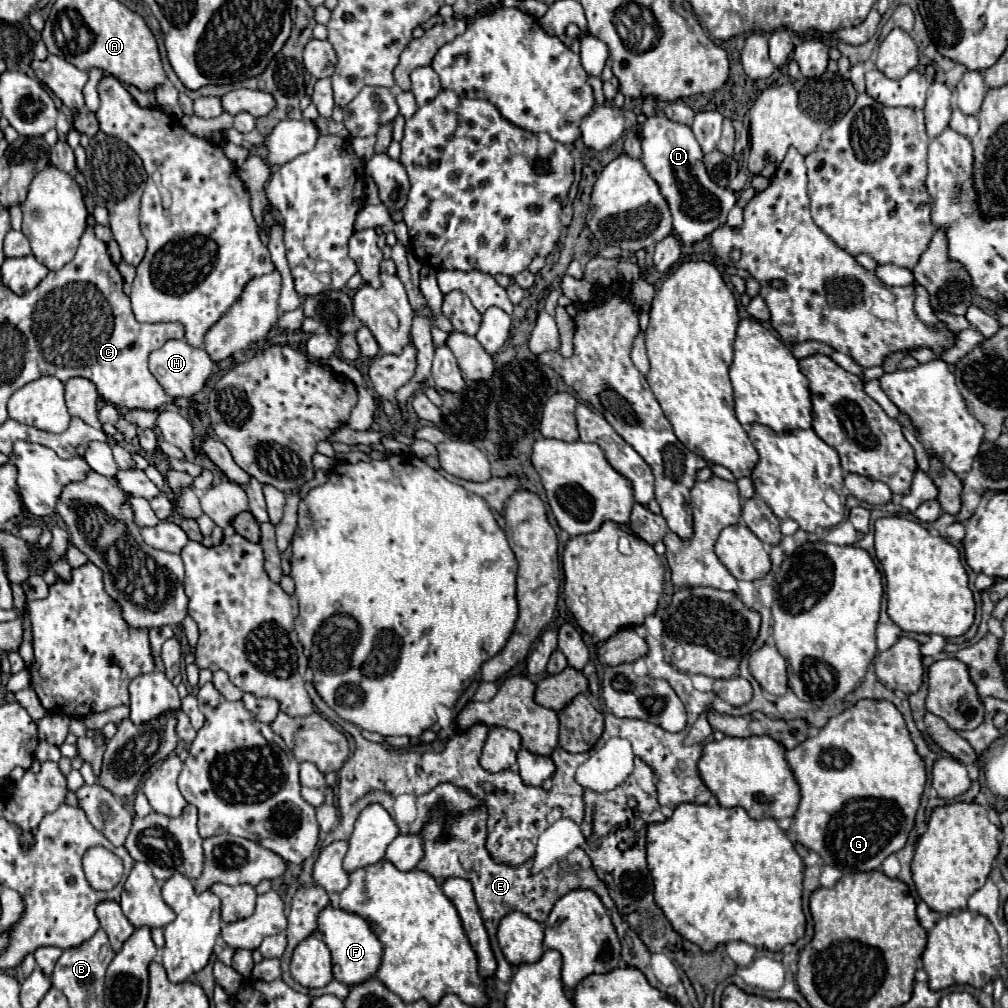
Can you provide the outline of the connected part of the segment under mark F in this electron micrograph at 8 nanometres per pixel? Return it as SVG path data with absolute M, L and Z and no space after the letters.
M330 905L322 909L318 915L318 931L322 933L324 943L332 951L334 979L338 979L340 983L348 983L348 987L352 987L356 983L362 983L364 979L368 979L368 975L374 975L378 971L380 961L382 961L382 945L360 915L348 913L340 907Z

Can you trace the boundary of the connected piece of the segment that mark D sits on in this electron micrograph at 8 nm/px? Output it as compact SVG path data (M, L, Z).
M654 113L648 115L640 130L641 161L650 177L660 185L660 193L670 205L670 213L674 217L674 233L682 243L694 243L708 237L720 223L726 223L726 215L736 203L734 191L718 187L708 177L702 163L704 153L690 127L670 121L666 115Z

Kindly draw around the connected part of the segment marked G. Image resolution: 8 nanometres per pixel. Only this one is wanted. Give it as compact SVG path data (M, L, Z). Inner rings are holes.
M858 699L852 707L832 717L820 733L788 751L786 759L798 779L802 795L790 829L796 833L796 839L804 847L816 851L826 865L832 865L842 873L874 871L888 855L906 845L926 785L926 769L924 759L918 755L906 729L904 717L894 703Z

